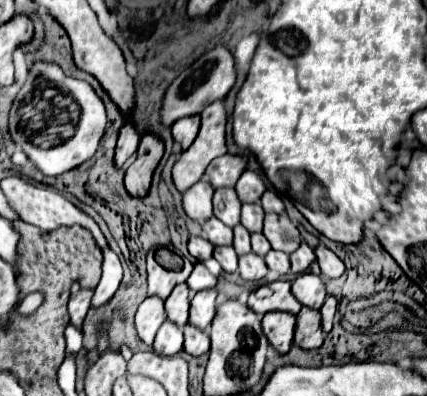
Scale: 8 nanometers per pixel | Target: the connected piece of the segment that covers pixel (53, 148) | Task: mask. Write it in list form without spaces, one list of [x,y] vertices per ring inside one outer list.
[[[38,60],[32,64],[38,84],[18,104],[16,146],[28,156],[28,162],[44,176],[58,176],[86,162],[98,148],[106,128],[106,110],[94,88],[78,78],[66,76],[56,62]]]

